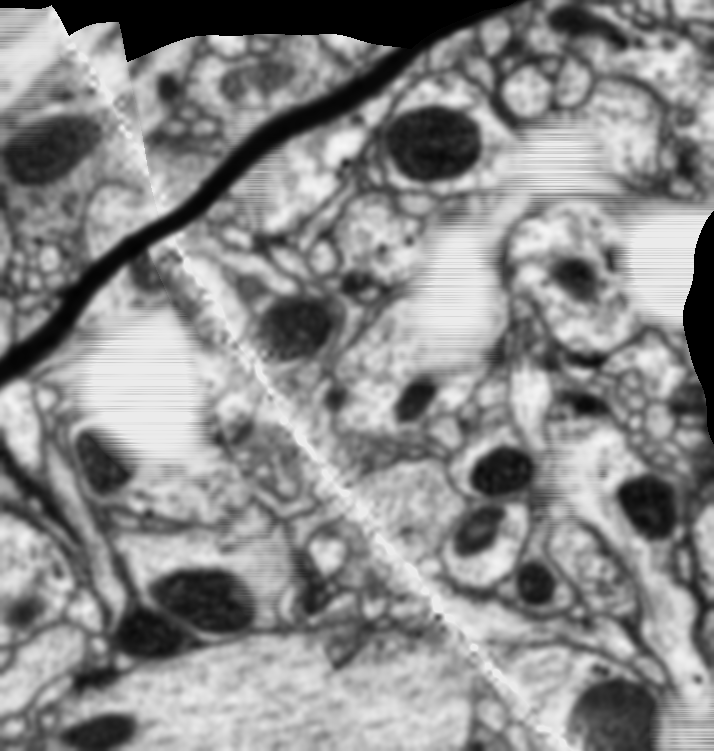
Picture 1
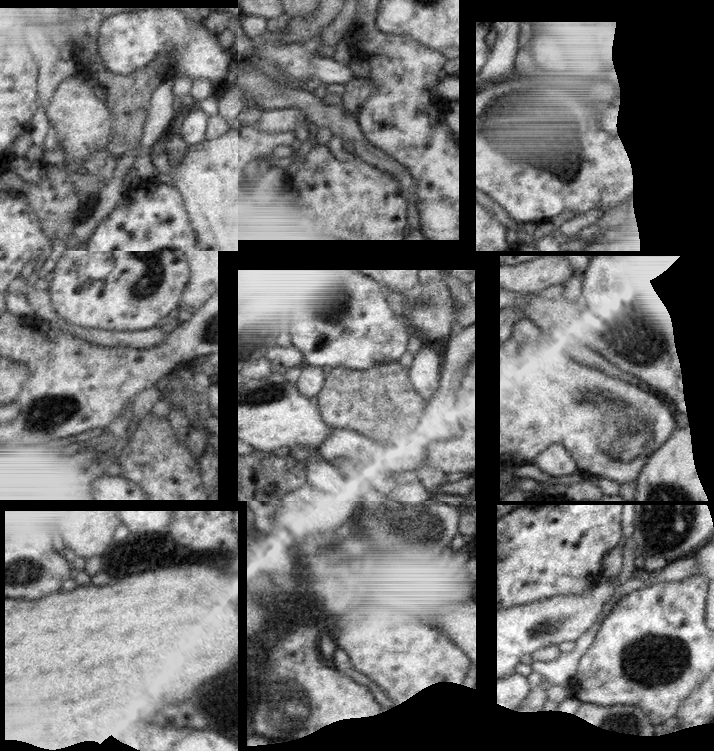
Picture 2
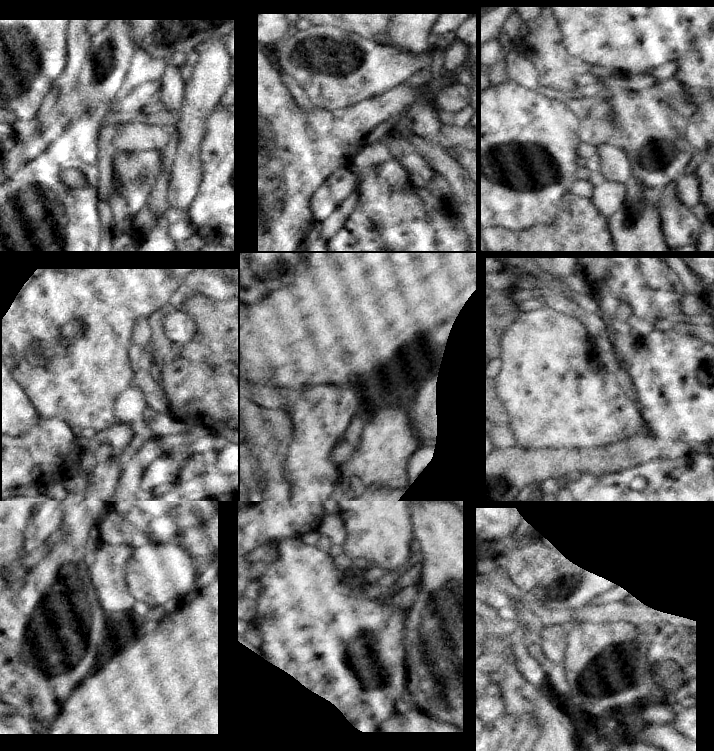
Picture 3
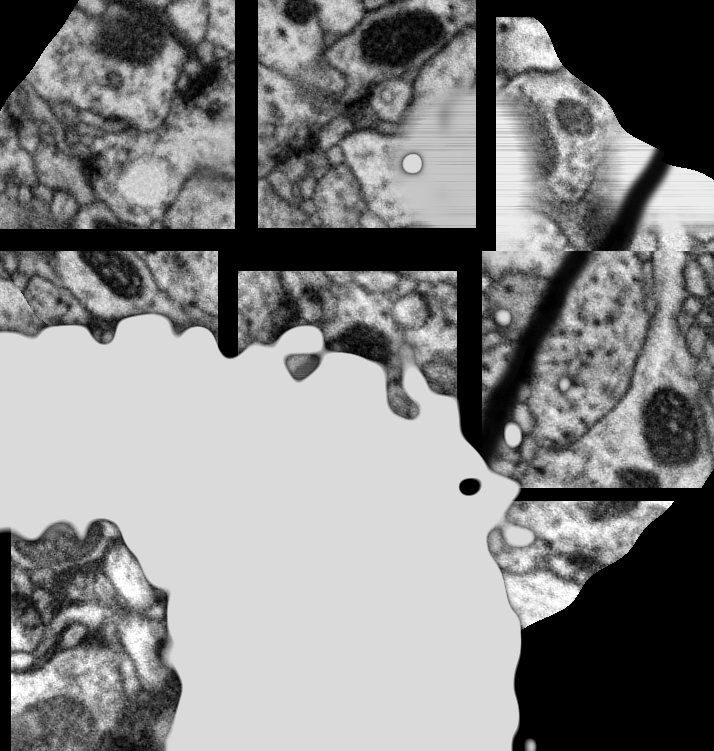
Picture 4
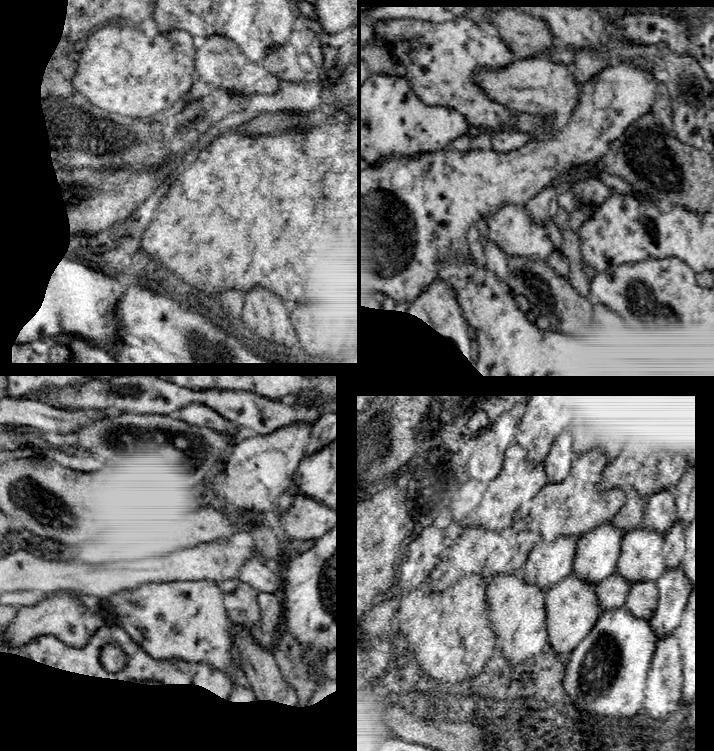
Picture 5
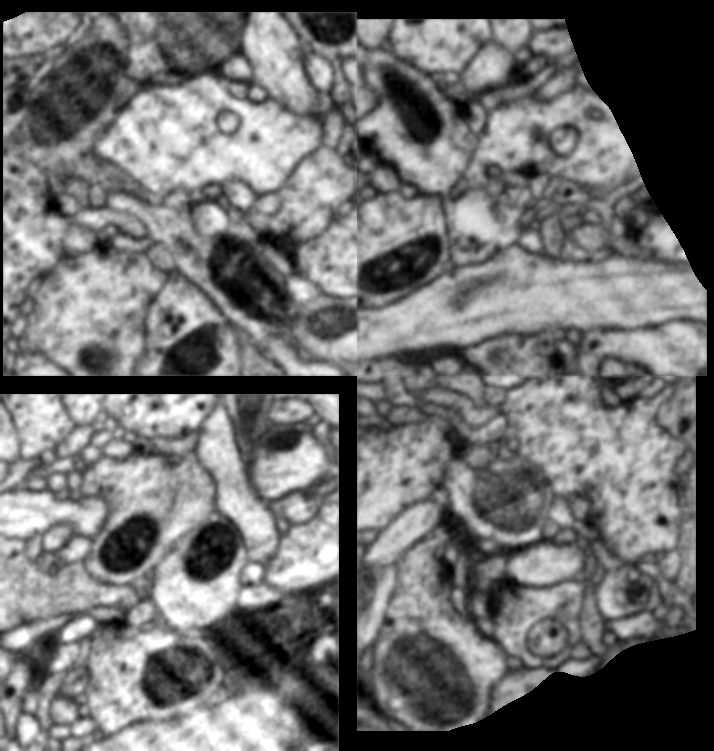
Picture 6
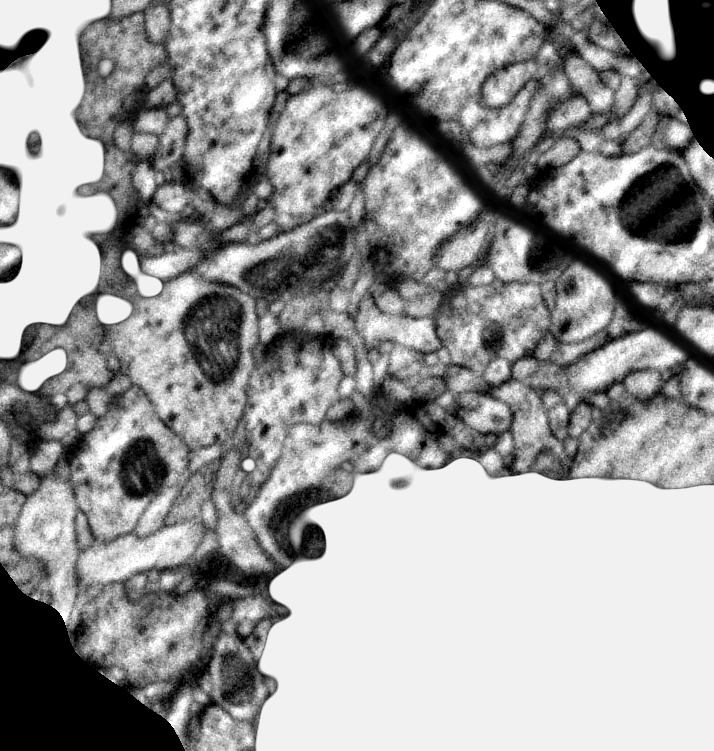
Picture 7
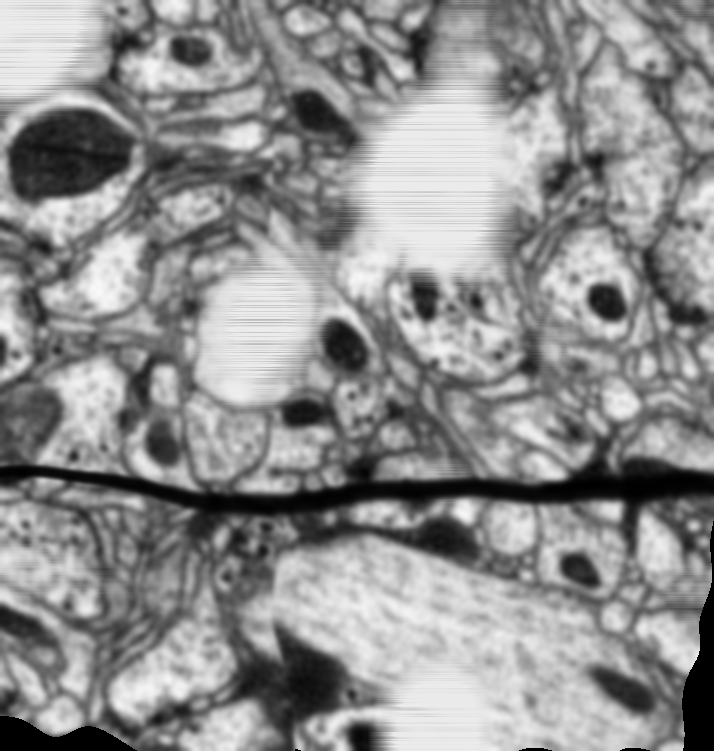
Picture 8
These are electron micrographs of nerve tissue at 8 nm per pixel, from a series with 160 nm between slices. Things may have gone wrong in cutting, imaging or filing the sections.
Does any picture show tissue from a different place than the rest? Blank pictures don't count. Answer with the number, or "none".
5

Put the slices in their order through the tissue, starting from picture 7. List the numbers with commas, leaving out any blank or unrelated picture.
7, 1, 3, 8, 2, 4, 6

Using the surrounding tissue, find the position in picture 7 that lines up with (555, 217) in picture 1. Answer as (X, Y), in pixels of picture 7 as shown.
(405, 51)

